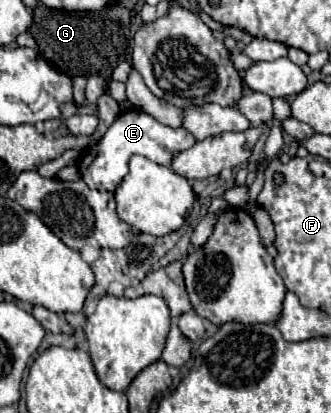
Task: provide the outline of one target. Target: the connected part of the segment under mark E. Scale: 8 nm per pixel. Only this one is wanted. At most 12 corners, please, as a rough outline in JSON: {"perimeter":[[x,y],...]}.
{"perimeter":[[141,110],[123,112],[89,160],[79,160],[89,188],[115,192],[129,158],[169,166],[195,144]]}

